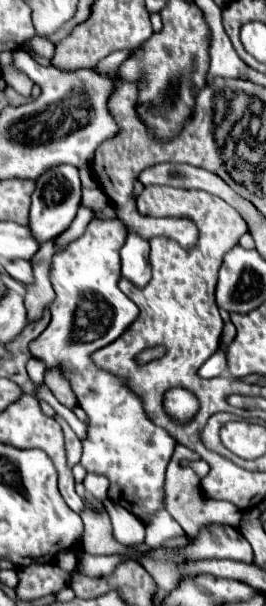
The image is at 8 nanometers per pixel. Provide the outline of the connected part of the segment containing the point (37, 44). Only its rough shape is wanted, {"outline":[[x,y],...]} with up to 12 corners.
{"outline":[[36,36],[30,40],[38,54],[52,60],[56,46]]}

